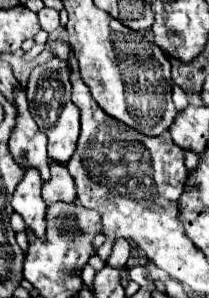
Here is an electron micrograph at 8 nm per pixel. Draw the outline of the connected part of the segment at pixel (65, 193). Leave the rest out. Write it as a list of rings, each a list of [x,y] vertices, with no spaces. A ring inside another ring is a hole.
[[[51,161],[51,177],[43,183],[43,199],[47,205],[53,201],[73,201],[75,199],[75,183],[67,171],[65,163]]]

